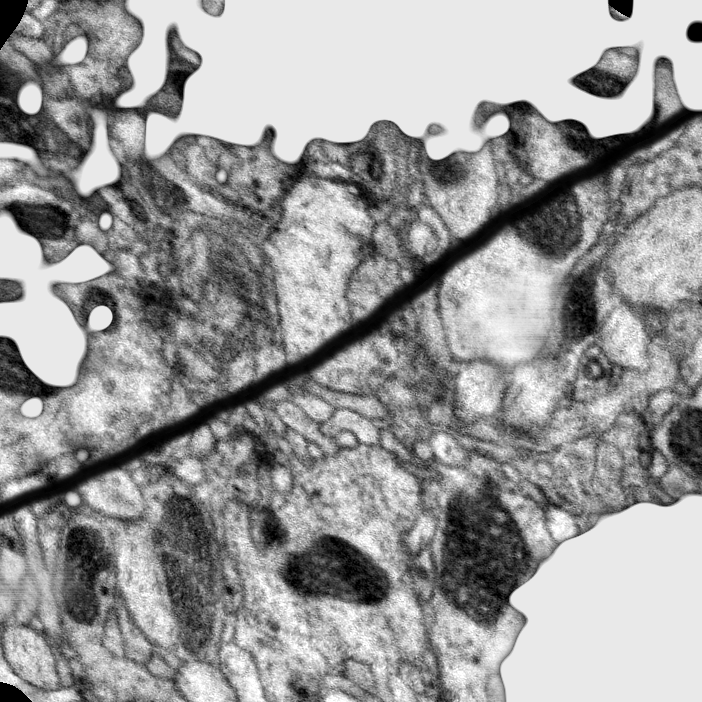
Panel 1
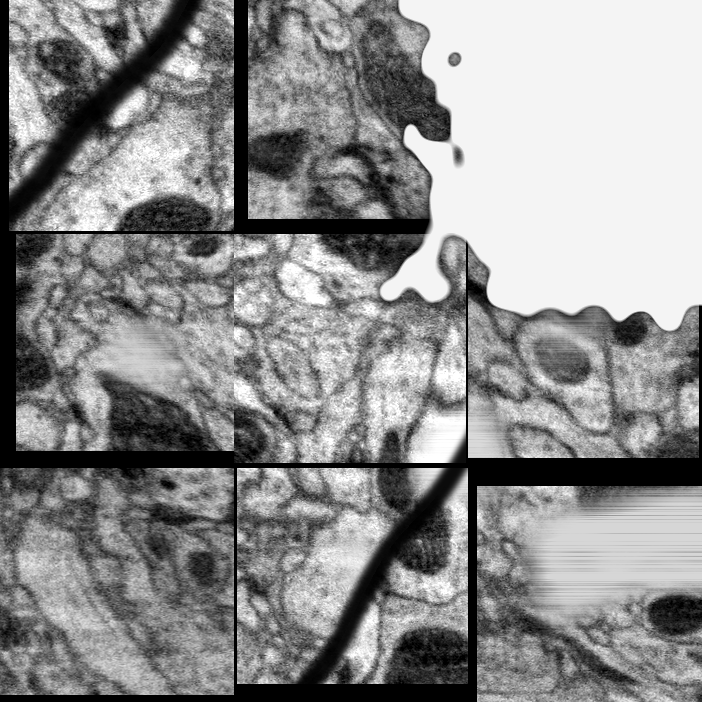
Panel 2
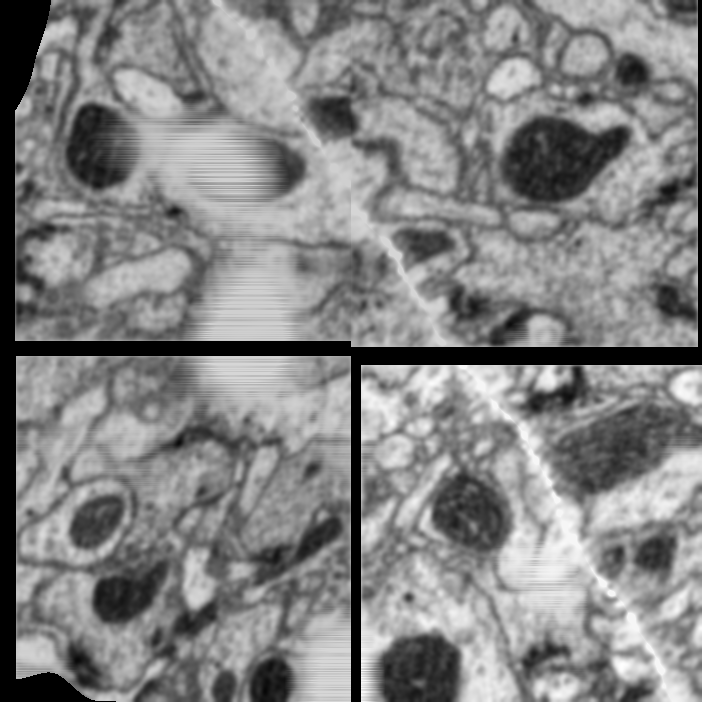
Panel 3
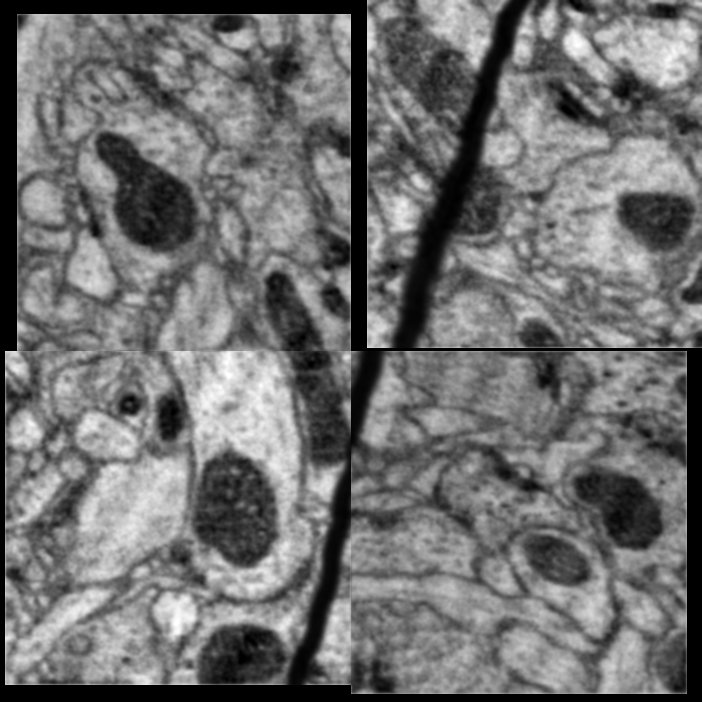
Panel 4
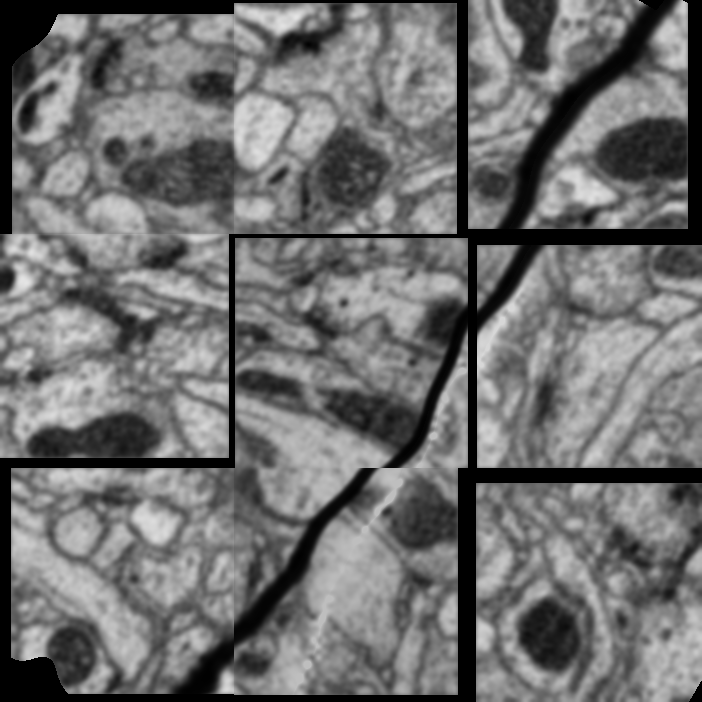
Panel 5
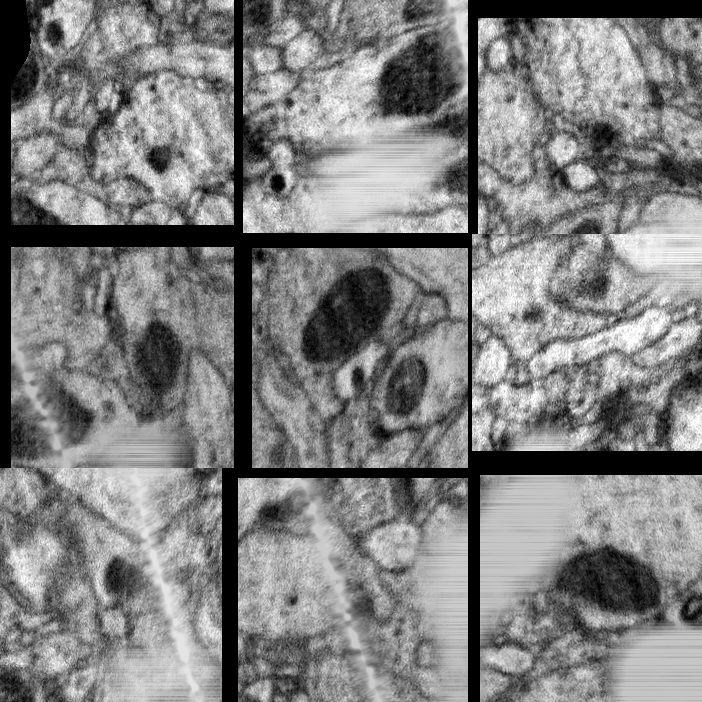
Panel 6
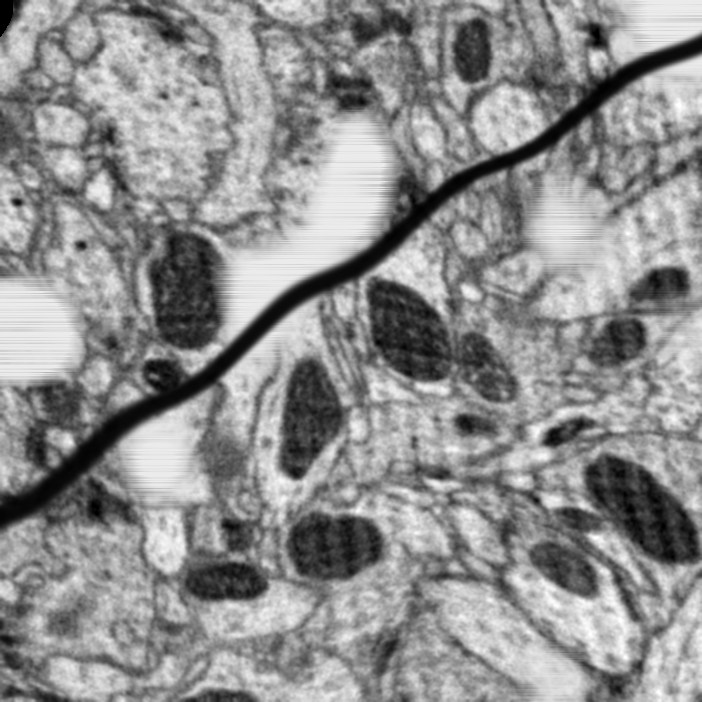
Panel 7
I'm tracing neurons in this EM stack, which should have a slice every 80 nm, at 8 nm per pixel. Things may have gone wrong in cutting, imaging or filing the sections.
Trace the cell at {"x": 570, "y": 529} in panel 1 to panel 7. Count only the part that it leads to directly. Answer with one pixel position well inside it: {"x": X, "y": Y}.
{"x": 100, "y": 193}

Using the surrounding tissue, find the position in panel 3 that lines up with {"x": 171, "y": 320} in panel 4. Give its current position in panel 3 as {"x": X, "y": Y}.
{"x": 453, "y": 135}

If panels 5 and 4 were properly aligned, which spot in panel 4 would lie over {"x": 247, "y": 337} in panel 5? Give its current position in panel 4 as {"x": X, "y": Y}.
{"x": 321, "y": 242}

